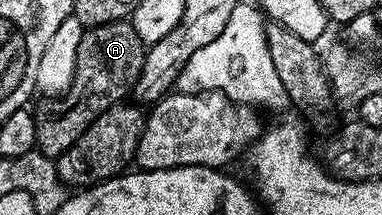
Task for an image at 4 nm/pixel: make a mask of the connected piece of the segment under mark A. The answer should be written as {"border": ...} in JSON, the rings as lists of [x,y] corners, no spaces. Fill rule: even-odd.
{"border":[[[131,21],[107,22],[101,26],[89,26],[78,44],[78,60],[74,68],[74,80],[59,99],[56,110],[39,111],[36,114],[36,149],[50,159],[64,154],[112,106],[123,103],[132,93],[132,86],[142,72],[146,47]]]}

